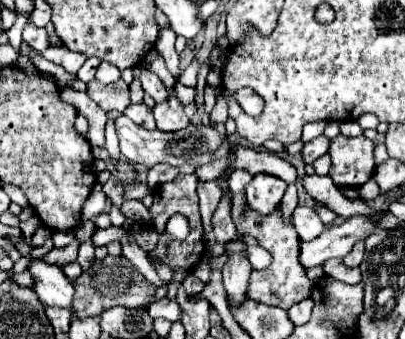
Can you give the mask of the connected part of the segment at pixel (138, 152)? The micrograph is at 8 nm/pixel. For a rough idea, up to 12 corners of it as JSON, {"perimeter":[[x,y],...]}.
{"perimeter":[[115,119],[129,163],[207,165],[223,137],[211,127],[147,131]]}

